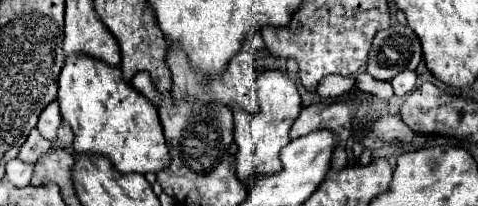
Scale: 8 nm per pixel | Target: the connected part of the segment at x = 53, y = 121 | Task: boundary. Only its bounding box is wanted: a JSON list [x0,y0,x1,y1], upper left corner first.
[37,101,61,141]

